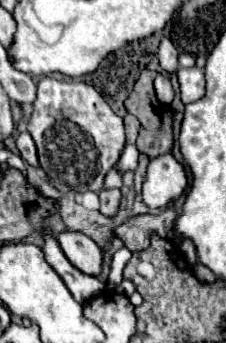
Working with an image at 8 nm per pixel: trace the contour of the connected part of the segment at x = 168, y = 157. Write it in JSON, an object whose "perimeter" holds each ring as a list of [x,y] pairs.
{"perimeter":[[[172,153],[158,155],[150,161],[142,185],[142,201],[148,207],[168,207],[188,187],[188,173]]]}

